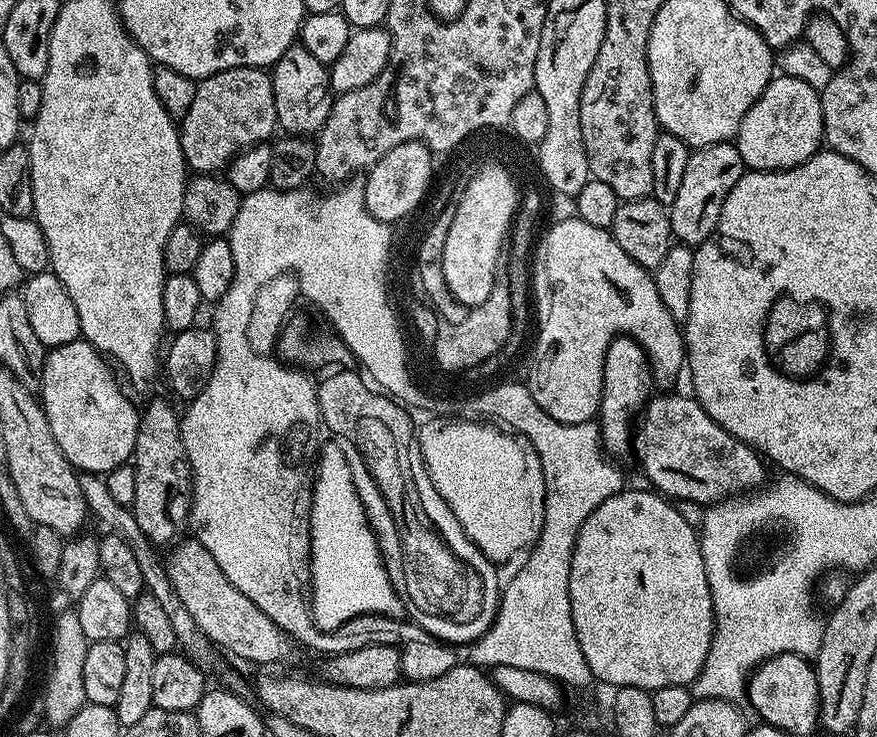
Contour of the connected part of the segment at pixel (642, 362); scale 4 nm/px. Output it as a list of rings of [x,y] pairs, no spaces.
[[[617,336],[604,355],[604,379],[600,382],[600,441],[609,456],[629,455],[634,444],[634,425],[653,392],[652,367],[642,346],[630,336]]]

